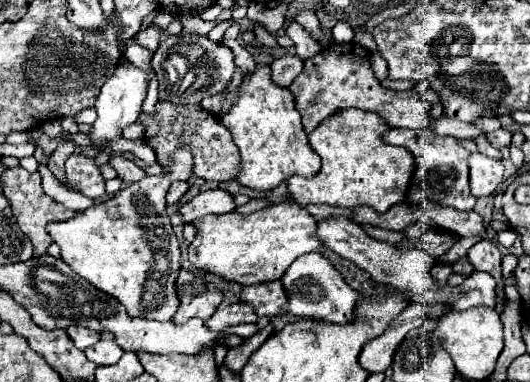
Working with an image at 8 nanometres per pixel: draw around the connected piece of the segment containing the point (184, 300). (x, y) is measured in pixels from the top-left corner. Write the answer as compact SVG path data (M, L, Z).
M181 268L177 278L177 294L179 294L179 310L173 318L175 324L185 324L191 318L209 320L217 310L223 294L215 288L215 284L207 282L201 274Z

